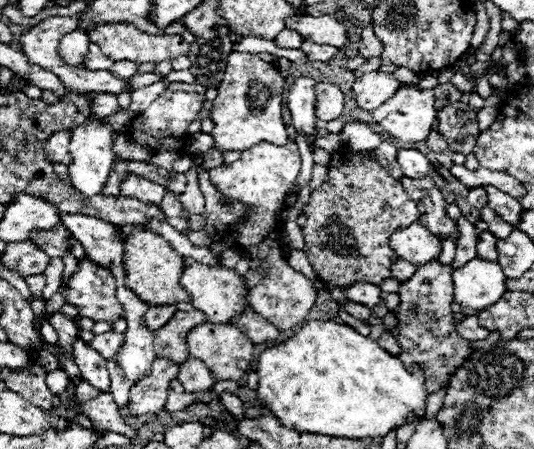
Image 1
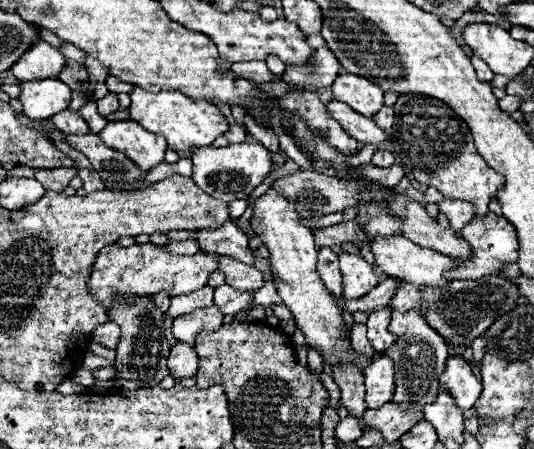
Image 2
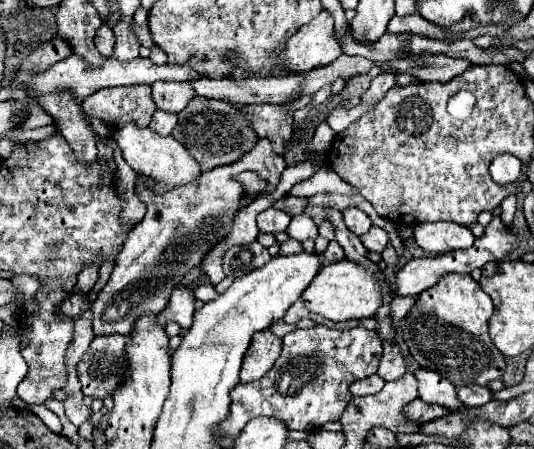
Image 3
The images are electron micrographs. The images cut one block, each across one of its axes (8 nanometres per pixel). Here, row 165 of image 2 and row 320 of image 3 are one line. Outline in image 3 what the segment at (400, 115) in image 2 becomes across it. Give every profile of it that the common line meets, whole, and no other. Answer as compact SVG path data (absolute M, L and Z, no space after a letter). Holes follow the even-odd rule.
M444 274L436 282L436 286L424 290L416 296L414 308L408 312L402 324L404 342L412 354L412 358L420 364L420 368L430 368L432 372L444 374L454 386L486 386L490 380L502 376L504 356L496 350L488 336L488 318L494 312L492 298L480 288L480 284L470 274Z

